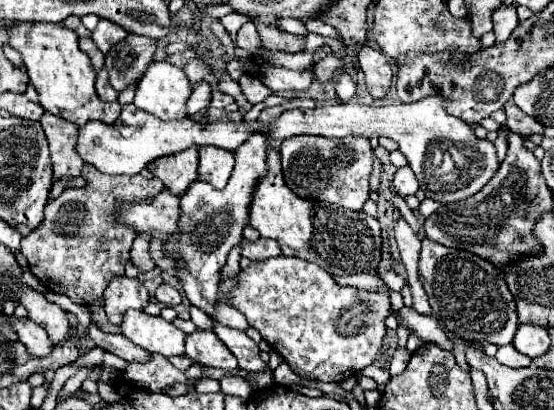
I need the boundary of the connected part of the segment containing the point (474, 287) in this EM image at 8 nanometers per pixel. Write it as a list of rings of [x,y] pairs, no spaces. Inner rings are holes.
[[[423,238],[419,256],[419,278],[429,296],[433,316],[455,336],[479,344],[511,344],[517,330],[515,300],[499,270],[471,252],[447,248]],[[449,322],[449,324],[447,324]]]

